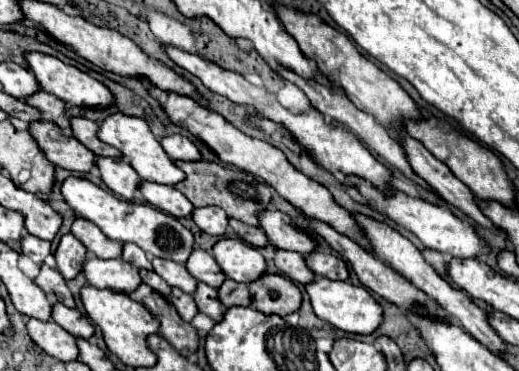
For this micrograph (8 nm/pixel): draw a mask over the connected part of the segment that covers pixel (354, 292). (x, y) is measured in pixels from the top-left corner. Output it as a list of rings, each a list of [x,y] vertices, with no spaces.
[[[320,277],[320,279],[314,279],[312,283],[306,283],[306,291],[310,295],[314,313],[322,321],[328,321],[330,325],[334,325],[336,329],[368,335],[382,321],[382,307],[376,303],[376,299],[370,295],[370,291],[366,287],[352,285],[350,281],[332,281],[332,279]]]

